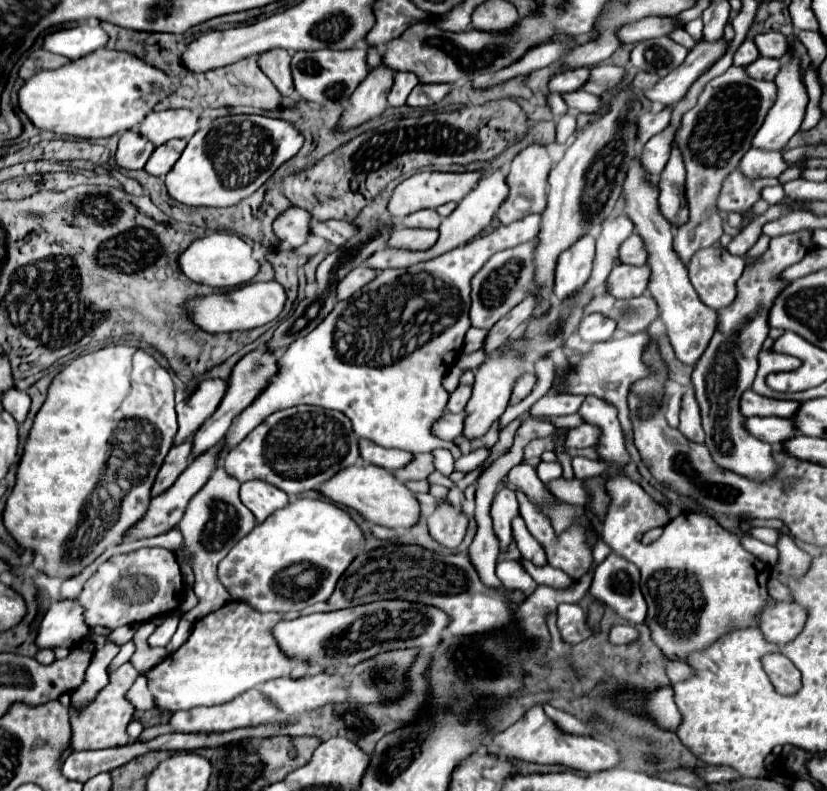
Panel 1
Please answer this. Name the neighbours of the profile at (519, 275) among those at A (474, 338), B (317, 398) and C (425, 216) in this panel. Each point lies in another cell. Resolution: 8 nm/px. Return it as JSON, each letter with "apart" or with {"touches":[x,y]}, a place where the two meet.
{"A":{"touches":[480,328]},"B":{"touches":[480,269]},"C":"apart"}

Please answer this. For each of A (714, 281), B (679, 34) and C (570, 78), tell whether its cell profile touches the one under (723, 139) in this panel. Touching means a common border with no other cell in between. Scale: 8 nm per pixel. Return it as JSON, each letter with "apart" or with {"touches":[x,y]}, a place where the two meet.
{"A":{"touches":[698,250]},"B":"apart","C":"apart"}

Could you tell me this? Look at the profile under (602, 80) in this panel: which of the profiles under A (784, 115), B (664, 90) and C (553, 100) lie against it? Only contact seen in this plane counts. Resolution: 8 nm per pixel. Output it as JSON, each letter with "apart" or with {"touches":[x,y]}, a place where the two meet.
{"A":"apart","B":"apart","C":"apart"}

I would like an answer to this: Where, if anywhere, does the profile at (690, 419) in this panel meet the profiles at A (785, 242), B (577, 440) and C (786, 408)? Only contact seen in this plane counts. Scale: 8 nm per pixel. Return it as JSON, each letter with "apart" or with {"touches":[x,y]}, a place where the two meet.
{"A":{"touches":[699,412]},"B":"apart","C":"apart"}

